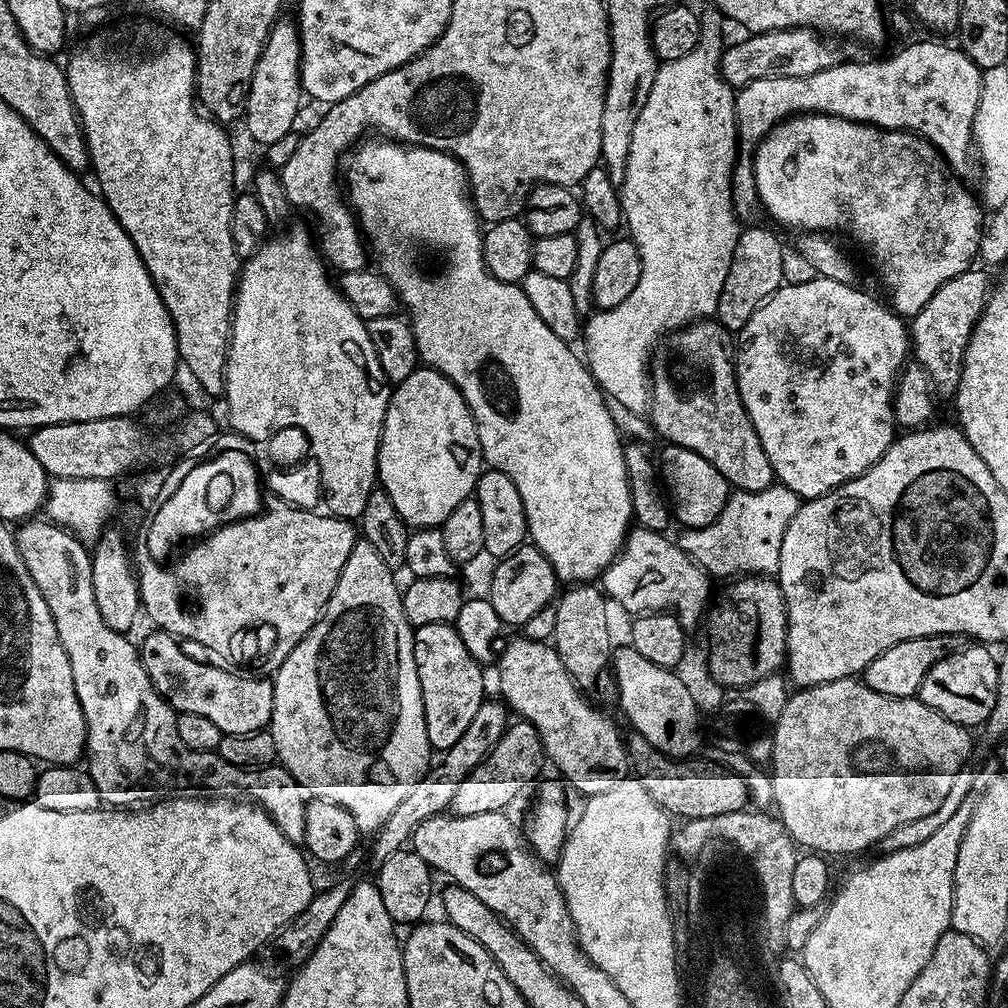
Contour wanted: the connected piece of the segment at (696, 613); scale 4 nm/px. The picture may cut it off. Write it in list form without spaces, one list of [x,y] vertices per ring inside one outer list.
[[[633,527],[624,537],[620,553],[602,573],[602,588],[613,605],[621,604],[631,614],[671,610],[685,630],[692,630],[699,620],[701,623],[702,610],[709,607],[710,577],[681,550],[675,539],[667,540],[666,537],[664,532]]]

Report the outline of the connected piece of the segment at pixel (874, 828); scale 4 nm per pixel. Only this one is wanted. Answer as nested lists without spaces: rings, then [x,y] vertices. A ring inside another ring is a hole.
[[[860,678],[793,691],[774,726],[770,777],[778,819],[801,849],[828,858],[864,852],[871,844],[879,845],[890,830],[938,810],[946,802],[954,778],[965,767],[964,759],[972,752],[969,729],[950,722],[919,698],[878,694]]]

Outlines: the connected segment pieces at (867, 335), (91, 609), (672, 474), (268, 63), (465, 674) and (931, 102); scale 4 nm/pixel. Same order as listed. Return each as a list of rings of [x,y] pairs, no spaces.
[[[816,276],[810,282],[797,284],[781,284],[772,297],[764,301],[754,314],[750,314],[750,322],[740,329],[738,339],[740,345],[734,348],[736,365],[736,385],[742,398],[742,406],[758,434],[758,442],[762,442],[762,450],[766,450],[766,458],[770,458],[772,475],[785,488],[789,488],[801,501],[813,500],[838,486],[862,475],[892,445],[898,435],[897,417],[892,411],[892,398],[898,383],[898,377],[910,356],[910,332],[905,321],[892,311],[887,303],[875,300],[868,292],[856,288],[855,283],[843,284],[834,282],[834,278]]]
[[[29,518],[23,521],[15,529],[14,535],[18,554],[22,554],[22,562],[26,562],[26,570],[30,570],[30,578],[34,578],[34,586],[38,586],[46,602],[50,618],[54,618],[62,650],[66,650],[66,658],[70,658],[70,674],[74,674],[74,690],[78,694],[88,731],[86,770],[94,786],[98,786],[101,801],[108,806],[147,806],[193,790],[204,790],[200,788],[213,788],[216,791],[213,793],[228,794],[237,784],[240,788],[248,788],[249,794],[253,796],[249,797],[268,813],[289,841],[303,843],[306,796],[303,796],[305,793],[301,785],[283,765],[276,764],[241,774],[220,757],[219,751],[195,752],[186,746],[186,742],[182,742],[182,738],[178,738],[177,713],[156,693],[156,687],[150,682],[140,661],[137,645],[131,644],[125,633],[110,630],[110,626],[102,622],[98,602],[94,602],[92,558],[89,549],[84,549],[85,541],[47,518]]]
[[[668,444],[665,449],[660,460],[658,456],[658,464],[662,469],[662,480],[674,509],[675,519],[677,516],[684,528],[701,528],[714,522],[718,514],[722,514],[730,495],[726,477],[710,462],[706,462],[702,454],[694,454],[694,450],[686,450],[677,444]]]
[[[277,19],[264,42],[264,49],[258,58],[258,64],[254,66],[252,81],[248,87],[248,97],[244,100],[242,109],[242,121],[244,120],[249,134],[260,143],[260,146],[274,143],[293,131],[294,126],[292,126],[292,123],[296,120],[296,111],[300,108],[300,100],[302,101],[302,89],[300,86],[300,33],[293,21],[291,24],[290,21],[284,19]]]
[[[427,624],[416,628],[414,632],[414,658],[418,670],[418,682],[422,686],[422,706],[426,718],[426,734],[428,743],[436,750],[447,750],[466,734],[466,726],[474,718],[478,706],[482,706],[486,699],[484,693],[484,676],[480,673],[482,664],[471,656],[470,650],[462,642],[452,624]]]
[[[920,40],[917,44],[908,44],[901,52],[896,52],[893,56],[888,56],[885,60],[868,60],[865,64],[852,64],[853,62],[845,62],[834,66],[830,70],[822,70],[818,74],[810,74],[806,78],[758,78],[752,80],[746,87],[739,89],[736,92],[736,138],[738,148],[741,153],[755,153],[756,147],[760,141],[767,136],[768,131],[776,124],[788,119],[789,116],[798,116],[810,112],[820,112],[824,116],[837,116],[838,118],[846,118],[853,120],[859,124],[875,124],[878,128],[893,128],[899,132],[915,132],[916,135],[929,140],[935,148],[938,149],[944,156],[944,161],[947,162],[952,171],[961,178],[969,178],[968,176],[977,175],[978,168],[974,163],[974,143],[972,136],[972,127],[974,126],[975,112],[980,106],[983,78],[981,76],[982,69],[977,64],[970,62],[970,58],[966,53],[960,51],[959,47],[948,44],[939,44],[936,40]]]

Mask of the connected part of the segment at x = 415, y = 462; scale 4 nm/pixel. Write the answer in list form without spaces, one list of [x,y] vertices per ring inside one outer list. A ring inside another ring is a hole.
[[[418,366],[401,384],[392,388],[392,396],[388,399],[376,459],[379,487],[390,498],[390,502],[394,502],[394,510],[398,510],[409,529],[440,528],[444,520],[450,518],[454,506],[475,493],[481,471],[480,439],[476,420],[472,417],[467,402],[438,369]]]

